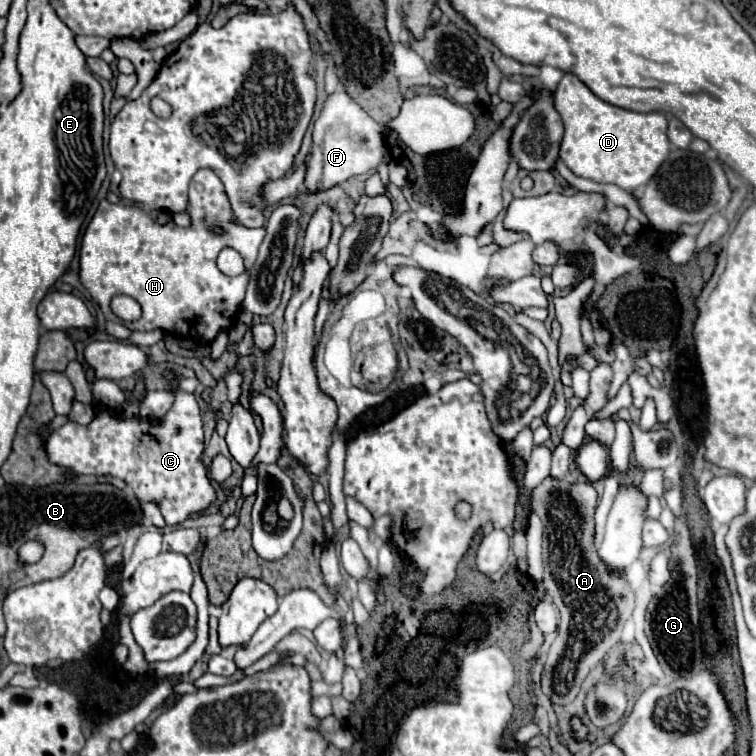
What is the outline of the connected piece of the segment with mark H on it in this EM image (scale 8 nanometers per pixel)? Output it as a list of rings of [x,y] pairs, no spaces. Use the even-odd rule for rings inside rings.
[[[198,170],[192,178],[188,191],[187,213],[192,218],[192,224],[188,228],[180,228],[174,222],[158,224],[154,222],[144,210],[130,204],[112,204],[108,200],[102,200],[98,206],[98,212],[94,214],[92,222],[88,224],[82,246],[80,246],[80,282],[90,292],[90,296],[98,302],[102,308],[106,320],[118,320],[118,316],[112,312],[110,302],[114,296],[126,294],[140,302],[142,316],[134,324],[126,324],[130,330],[164,330],[176,336],[188,336],[196,338],[204,344],[212,344],[220,332],[226,332],[242,306],[248,274],[240,274],[238,278],[228,278],[216,268],[216,256],[224,246],[234,248],[242,258],[246,270],[254,266],[254,260],[258,256],[260,242],[266,236],[264,228],[242,228],[234,220],[234,212],[230,212],[230,200],[226,200],[226,192],[222,188],[222,180],[210,170]],[[212,226],[220,226],[226,232],[222,236],[212,234]]]

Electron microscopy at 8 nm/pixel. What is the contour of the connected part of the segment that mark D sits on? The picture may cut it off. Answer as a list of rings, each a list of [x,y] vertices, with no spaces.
[[[564,74],[554,90],[554,108],[564,122],[564,140],[560,144],[560,160],[582,178],[594,182],[616,184],[622,190],[634,190],[644,186],[670,152],[670,140],[666,136],[668,120],[662,112],[630,112],[612,106],[590,92],[574,74]]]

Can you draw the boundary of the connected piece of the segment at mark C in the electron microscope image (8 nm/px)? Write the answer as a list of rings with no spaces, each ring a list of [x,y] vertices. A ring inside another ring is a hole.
[[[176,392],[174,406],[162,418],[160,428],[150,420],[124,420],[110,410],[104,410],[90,422],[90,426],[80,426],[68,420],[54,430],[46,442],[46,452],[52,464],[72,468],[76,474],[122,478],[136,492],[138,500],[154,500],[160,504],[166,524],[180,524],[190,514],[206,510],[216,496],[206,466],[200,460],[204,450],[202,440],[204,430],[196,396]]]

